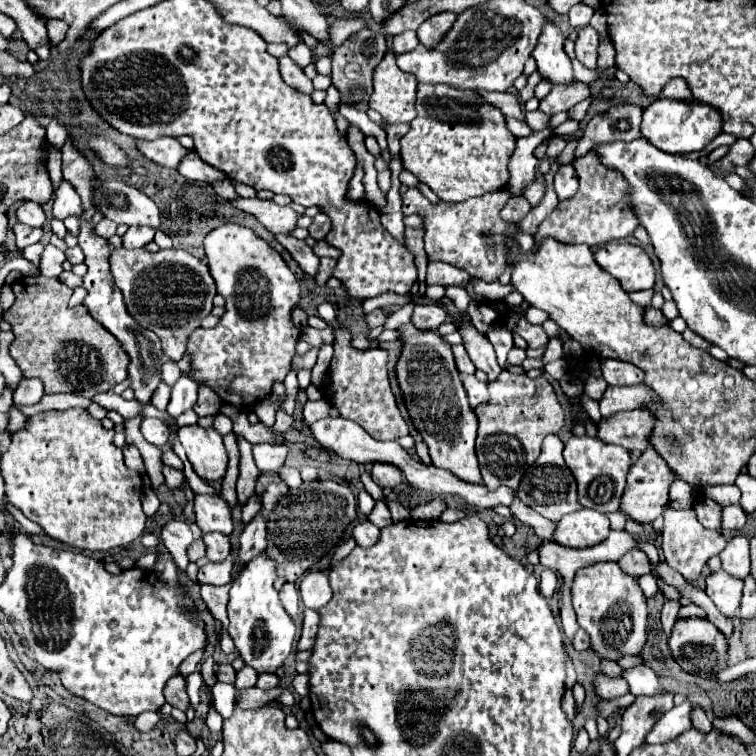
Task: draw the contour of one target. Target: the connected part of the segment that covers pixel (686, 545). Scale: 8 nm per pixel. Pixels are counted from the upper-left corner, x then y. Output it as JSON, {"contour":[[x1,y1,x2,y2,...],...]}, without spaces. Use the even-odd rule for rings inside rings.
{"contour":[[688,508,688,510,678,510,678,512,664,512,664,528,662,528,662,552,664,552,664,560,674,568,678,570,688,582,694,582,704,564,720,554,726,546,726,540,724,536,717,531,704,530,704,526,696,520,696,512,694,508]]}

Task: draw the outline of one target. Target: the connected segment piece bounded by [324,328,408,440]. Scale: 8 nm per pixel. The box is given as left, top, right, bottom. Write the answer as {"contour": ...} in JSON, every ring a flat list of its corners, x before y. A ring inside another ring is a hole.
{"contour":[[336,328,336,342,334,342,334,358,330,364,328,386,324,394,330,398,332,406,338,408,340,416,346,420,354,420,360,424,374,440,396,440,398,436,408,434,408,424,400,416,396,406,394,394,388,382,388,354,382,348,370,348,360,352,350,346,352,334,344,328]]}

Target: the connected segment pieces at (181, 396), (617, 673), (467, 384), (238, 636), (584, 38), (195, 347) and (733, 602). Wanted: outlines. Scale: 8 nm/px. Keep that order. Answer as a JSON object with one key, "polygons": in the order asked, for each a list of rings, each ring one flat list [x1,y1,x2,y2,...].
{"polygons":[[[180,376,180,380,172,386,168,414,172,418,178,418,182,412,190,410,196,404,196,392,198,392,198,384,190,376]],[[601,659,600,670,611,677,622,677,621,667,616,661]],[[462,374,462,382,464,382,464,388,468,392,472,408,476,408,478,404,488,400,488,386,484,382,476,380,474,374]],[[266,552,254,558,240,576,232,582,230,602,228,602,228,634,234,640,236,650,240,652,246,666,252,666,256,672,276,672,288,658,294,644,294,622,280,604,278,592,274,590,276,564,268,560]],[[592,26,588,28,582,28,578,30,578,40,576,40,576,58,588,68,588,70,594,70,598,72,598,34]],[[222,224,220,228,212,230,204,238,204,248,218,294,222,294,226,300,226,312,214,328,196,328,188,338,186,352,192,362,192,378,198,380,198,384,210,386,224,404,250,406,270,396,274,382,284,382,286,374,290,372,294,346,302,334,302,330,292,322,292,310,300,300,300,284,274,248,270,248,252,230,238,224]],[[724,570,710,572,706,578,706,594,726,616,734,616,740,608,742,598,742,580,730,576]]]}

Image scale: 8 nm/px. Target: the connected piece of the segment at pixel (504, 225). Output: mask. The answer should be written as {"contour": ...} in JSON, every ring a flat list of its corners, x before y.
{"contour":[[410,188,402,194,402,212,404,216,418,214,424,222,424,244,428,260,448,262,456,268,466,270,472,278,492,282,492,276,500,276,508,266,508,246,506,238,514,240,522,252,530,252,534,246,534,236,522,232,516,222,506,222,500,218,500,210,510,200,508,188,498,188,480,198,464,202,428,202,416,188]]}

